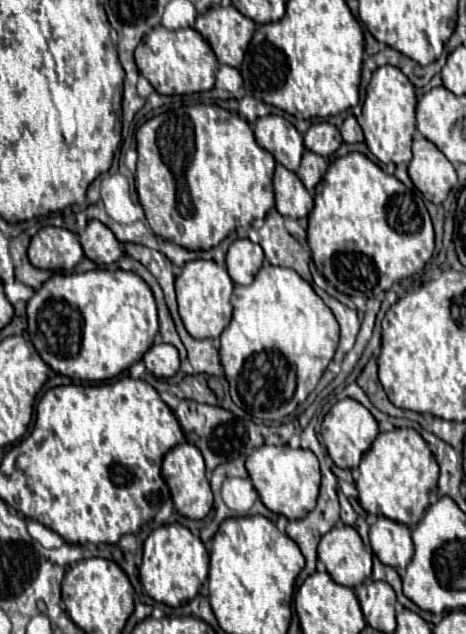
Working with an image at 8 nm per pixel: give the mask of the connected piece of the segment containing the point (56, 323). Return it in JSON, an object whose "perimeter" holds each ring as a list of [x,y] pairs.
{"perimeter":[[[120,268],[90,270],[84,274],[52,274],[52,278],[28,300],[28,334],[42,360],[58,374],[78,382],[102,382],[118,376],[152,346],[158,332],[156,302],[148,284]]]}

